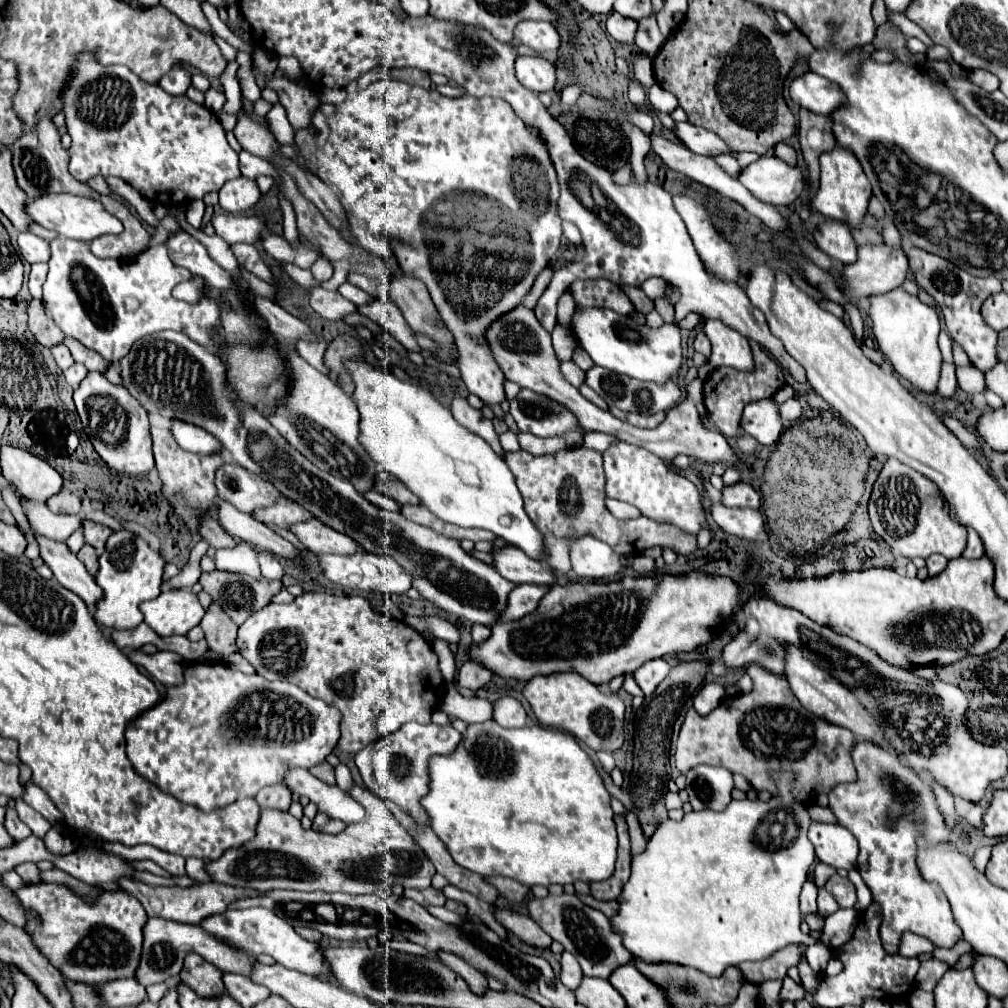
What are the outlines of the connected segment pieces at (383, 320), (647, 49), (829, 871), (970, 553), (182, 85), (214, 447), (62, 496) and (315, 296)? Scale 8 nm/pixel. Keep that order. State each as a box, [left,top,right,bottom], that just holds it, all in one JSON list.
[[359,299,421,353],[635,13,666,57],[813,861,835,885],[963,529,983,559],[159,67,191,95],[171,423,223,455],[47,491,81,513],[310,287,357,321]]

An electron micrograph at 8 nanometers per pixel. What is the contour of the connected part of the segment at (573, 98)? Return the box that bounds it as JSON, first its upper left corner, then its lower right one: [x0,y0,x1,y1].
[561,85,581,105]

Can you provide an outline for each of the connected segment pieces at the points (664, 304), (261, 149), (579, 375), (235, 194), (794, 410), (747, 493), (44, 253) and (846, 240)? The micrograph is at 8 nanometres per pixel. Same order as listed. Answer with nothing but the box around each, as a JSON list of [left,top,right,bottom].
[[655,299,673,323],[233,115,279,159],[561,361,585,387],[219,177,261,213],[781,395,801,421],[723,481,761,509],[19,233,49,263],[813,221,857,265]]

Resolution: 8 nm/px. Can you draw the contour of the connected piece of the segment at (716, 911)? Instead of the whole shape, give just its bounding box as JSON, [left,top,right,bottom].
[609,775,815,977]

